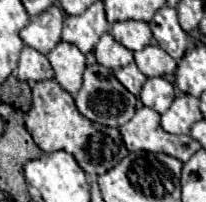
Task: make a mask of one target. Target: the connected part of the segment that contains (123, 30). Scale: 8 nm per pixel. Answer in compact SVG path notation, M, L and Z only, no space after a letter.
M121 21L115 23L111 35L131 51L141 51L151 41L151 29L145 21Z

